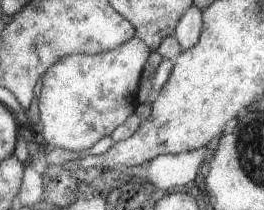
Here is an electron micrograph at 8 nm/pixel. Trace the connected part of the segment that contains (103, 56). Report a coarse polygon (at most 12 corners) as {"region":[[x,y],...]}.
{"region":[[152,47],[68,55],[42,79],[46,149],[88,151],[136,111]]}

